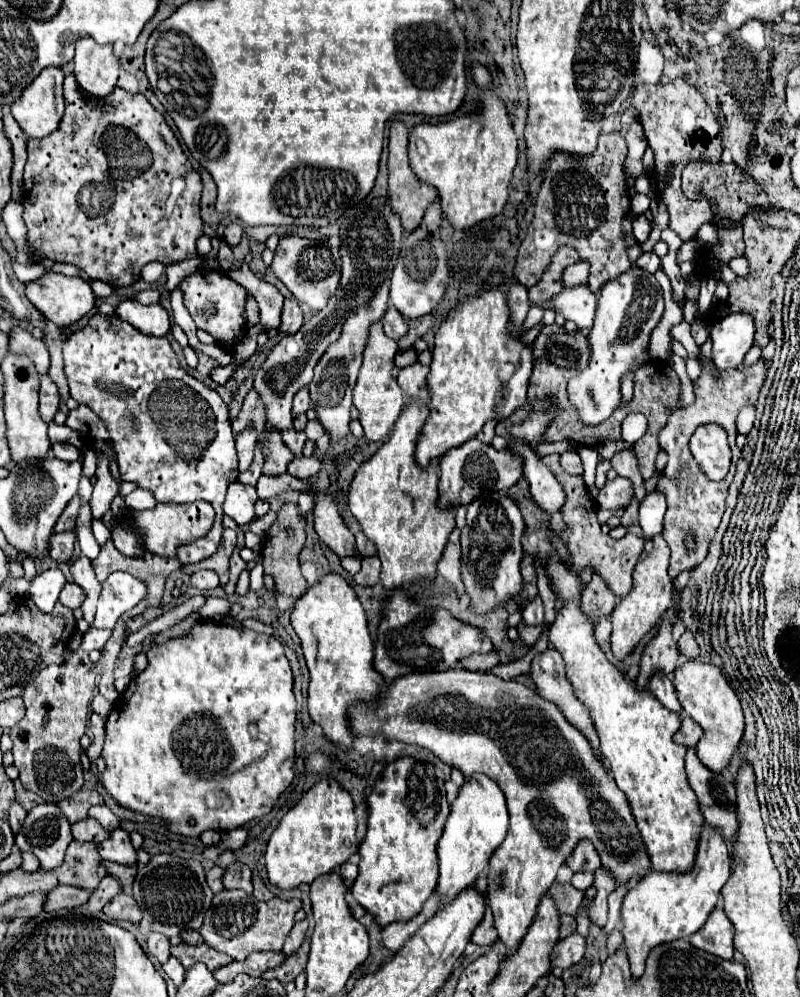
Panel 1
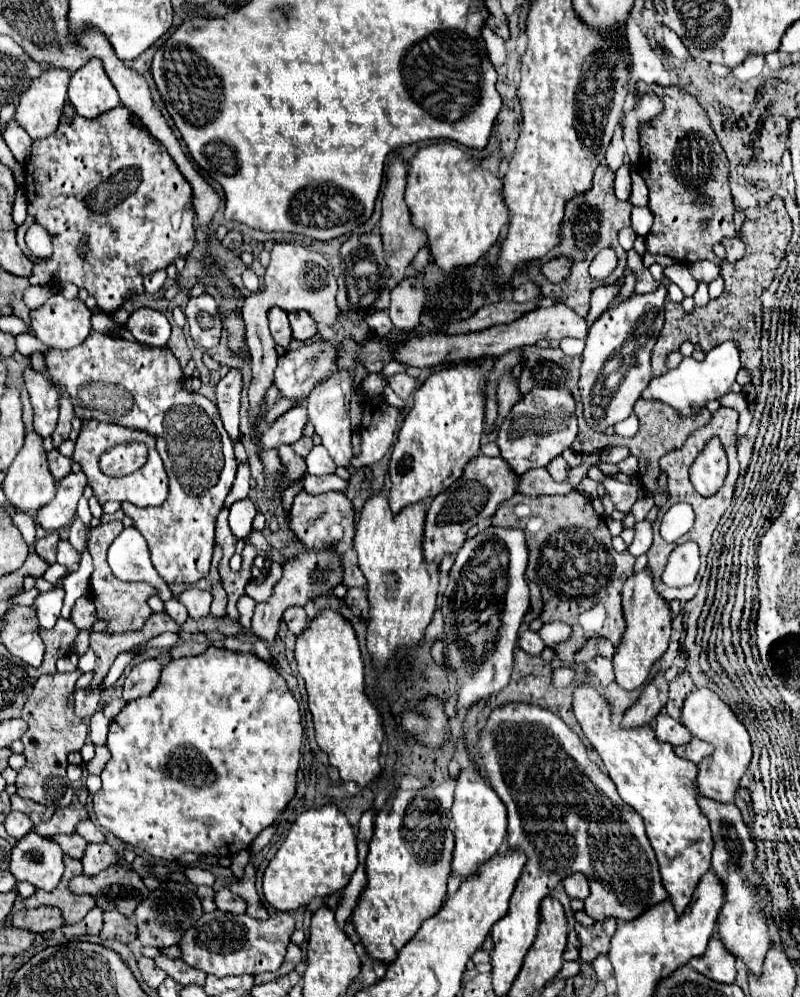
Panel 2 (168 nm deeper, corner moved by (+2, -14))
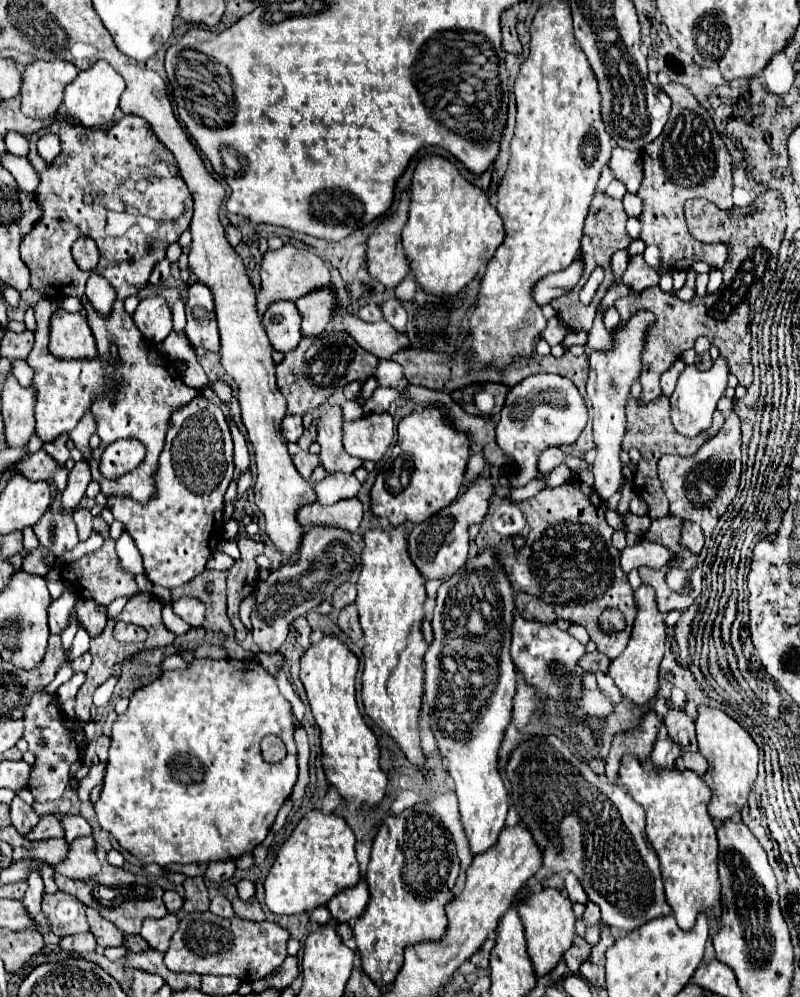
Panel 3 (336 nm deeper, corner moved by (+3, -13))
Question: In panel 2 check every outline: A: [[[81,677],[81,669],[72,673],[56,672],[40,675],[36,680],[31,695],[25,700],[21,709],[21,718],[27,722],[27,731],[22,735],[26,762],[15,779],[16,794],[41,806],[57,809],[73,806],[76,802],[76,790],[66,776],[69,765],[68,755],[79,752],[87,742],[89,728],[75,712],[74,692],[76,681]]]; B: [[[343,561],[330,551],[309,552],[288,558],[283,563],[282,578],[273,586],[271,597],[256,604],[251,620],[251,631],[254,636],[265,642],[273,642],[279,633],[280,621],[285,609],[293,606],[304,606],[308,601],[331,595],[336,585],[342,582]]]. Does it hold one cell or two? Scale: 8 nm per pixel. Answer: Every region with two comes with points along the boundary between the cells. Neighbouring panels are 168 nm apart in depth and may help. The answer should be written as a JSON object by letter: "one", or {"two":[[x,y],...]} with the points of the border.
{"A":"one","B":"one"}

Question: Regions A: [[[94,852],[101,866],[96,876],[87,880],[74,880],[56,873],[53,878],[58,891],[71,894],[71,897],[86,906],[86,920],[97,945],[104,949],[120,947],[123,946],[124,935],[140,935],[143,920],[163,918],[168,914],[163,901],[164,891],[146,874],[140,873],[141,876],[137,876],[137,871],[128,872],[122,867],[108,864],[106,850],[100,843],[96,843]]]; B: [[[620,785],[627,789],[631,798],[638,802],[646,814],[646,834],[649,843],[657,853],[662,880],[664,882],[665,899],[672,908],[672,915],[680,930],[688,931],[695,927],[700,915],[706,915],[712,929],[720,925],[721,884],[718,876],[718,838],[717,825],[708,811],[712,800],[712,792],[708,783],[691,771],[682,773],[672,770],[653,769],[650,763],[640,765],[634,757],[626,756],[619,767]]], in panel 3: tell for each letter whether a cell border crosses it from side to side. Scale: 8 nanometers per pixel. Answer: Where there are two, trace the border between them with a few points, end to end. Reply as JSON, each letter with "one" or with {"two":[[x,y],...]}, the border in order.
{"A":{"two":[[86,907],[93,908],[124,934]]},"B":"one"}

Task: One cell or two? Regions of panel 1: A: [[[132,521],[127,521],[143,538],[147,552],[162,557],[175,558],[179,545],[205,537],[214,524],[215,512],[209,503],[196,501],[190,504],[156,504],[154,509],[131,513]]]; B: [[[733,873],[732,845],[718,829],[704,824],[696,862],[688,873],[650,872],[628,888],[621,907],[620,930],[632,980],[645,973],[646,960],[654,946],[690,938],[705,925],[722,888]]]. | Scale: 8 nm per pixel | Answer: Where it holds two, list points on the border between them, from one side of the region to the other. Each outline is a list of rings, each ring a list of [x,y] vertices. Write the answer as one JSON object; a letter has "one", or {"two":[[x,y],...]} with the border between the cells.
{"A":"one","B":"one"}

